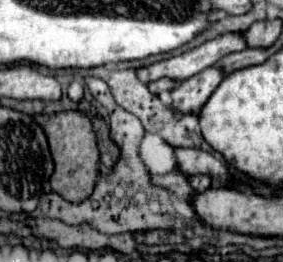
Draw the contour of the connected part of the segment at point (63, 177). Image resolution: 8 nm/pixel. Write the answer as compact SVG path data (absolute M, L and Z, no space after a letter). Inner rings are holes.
M67 111L55 115L37 115L35 121L45 129L51 147L51 157L55 163L51 189L69 203L81 203L89 199L99 175L99 149L95 141L95 131L91 127L91 119L79 111Z

